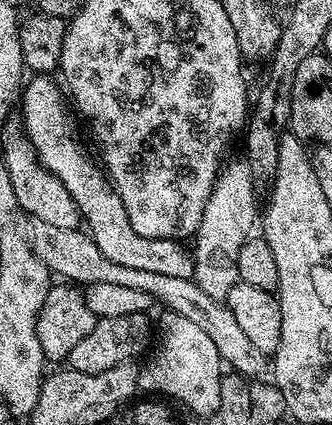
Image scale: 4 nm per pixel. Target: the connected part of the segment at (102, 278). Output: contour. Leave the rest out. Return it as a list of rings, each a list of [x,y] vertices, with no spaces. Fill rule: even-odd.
[[[30,218],[27,228],[28,241],[35,250],[35,256],[49,268],[51,273],[62,275],[63,279],[82,286],[93,284],[108,284],[138,289],[152,296],[175,315],[189,318],[202,326],[202,330],[214,341],[216,352],[221,361],[233,371],[249,380],[261,379],[266,373],[267,353],[259,350],[254,342],[242,331],[238,320],[225,303],[214,300],[205,294],[193,279],[167,277],[166,274],[151,273],[146,270],[133,270],[130,267],[114,263],[93,242],[89,233],[78,228],[52,226],[41,219]],[[81,231],[81,232],[80,232]],[[85,284],[85,285],[84,285]],[[229,363],[229,364],[228,364]]]

